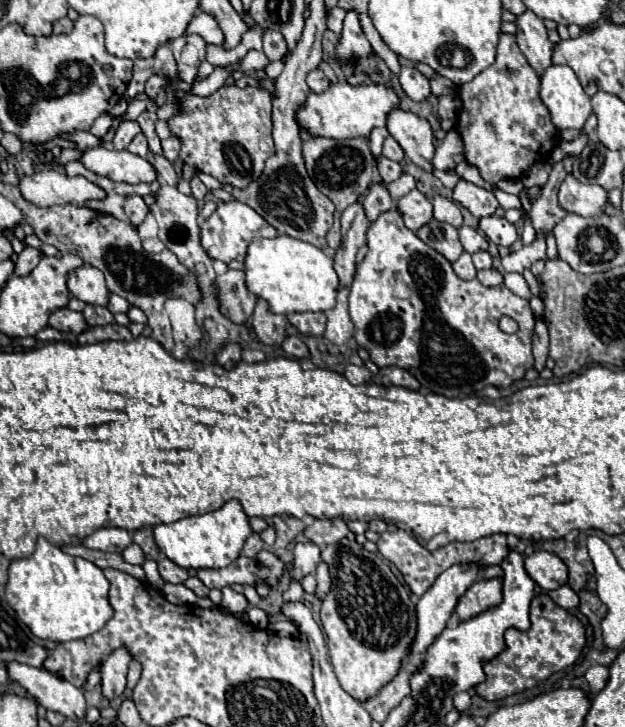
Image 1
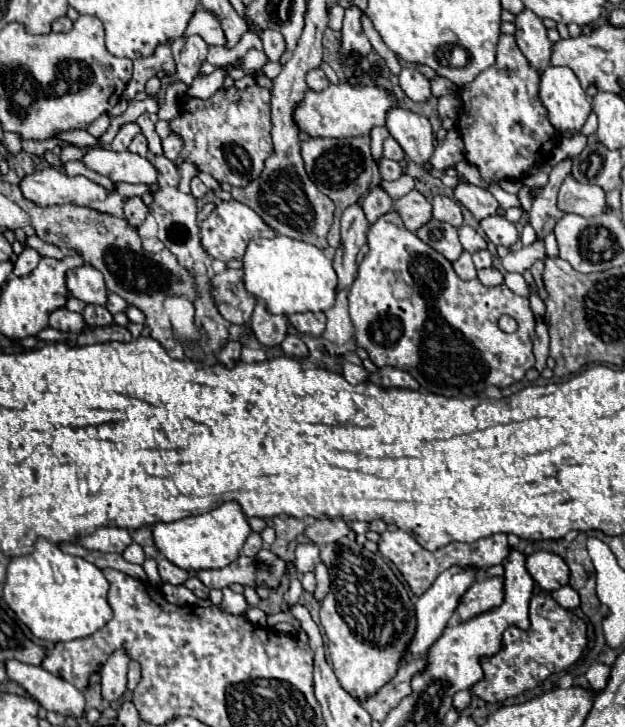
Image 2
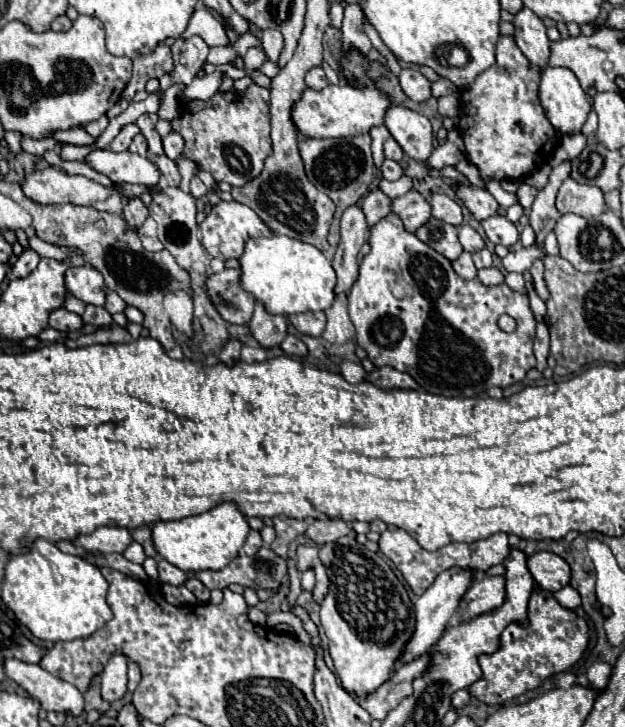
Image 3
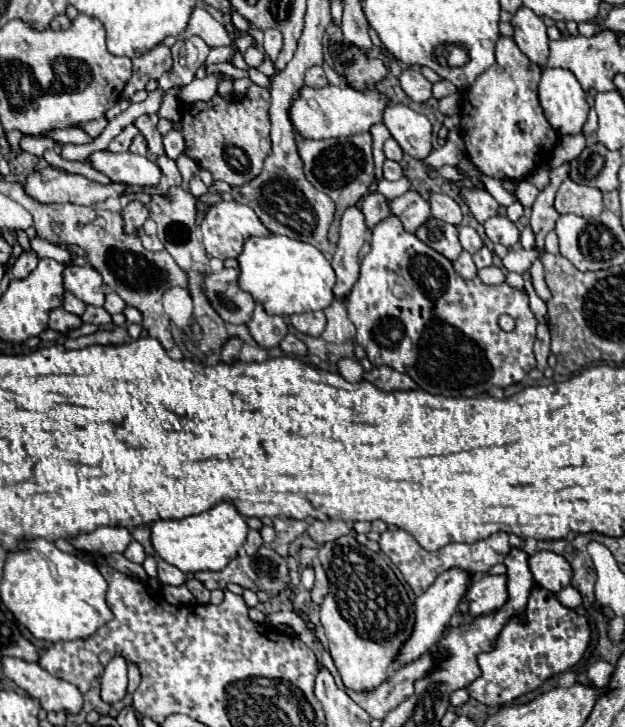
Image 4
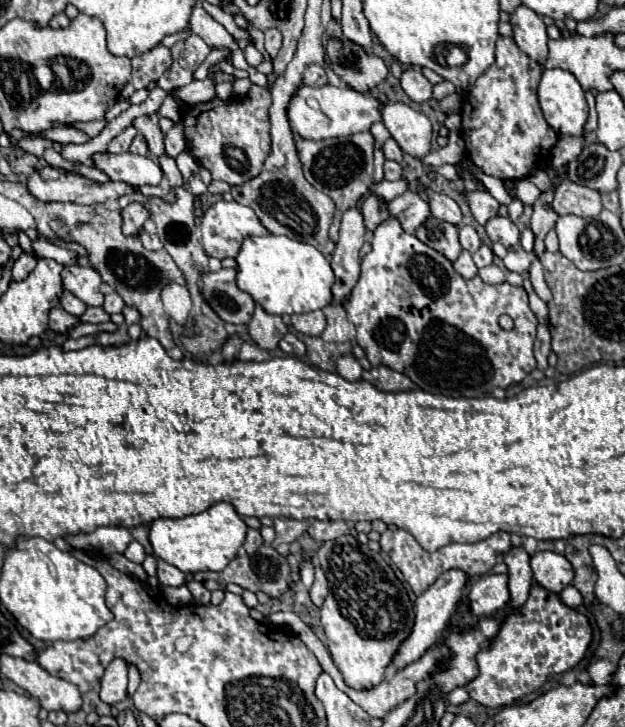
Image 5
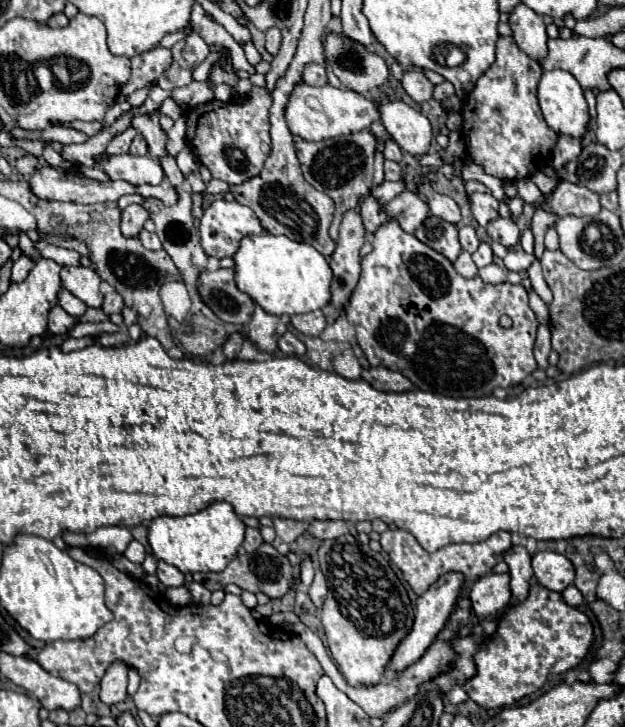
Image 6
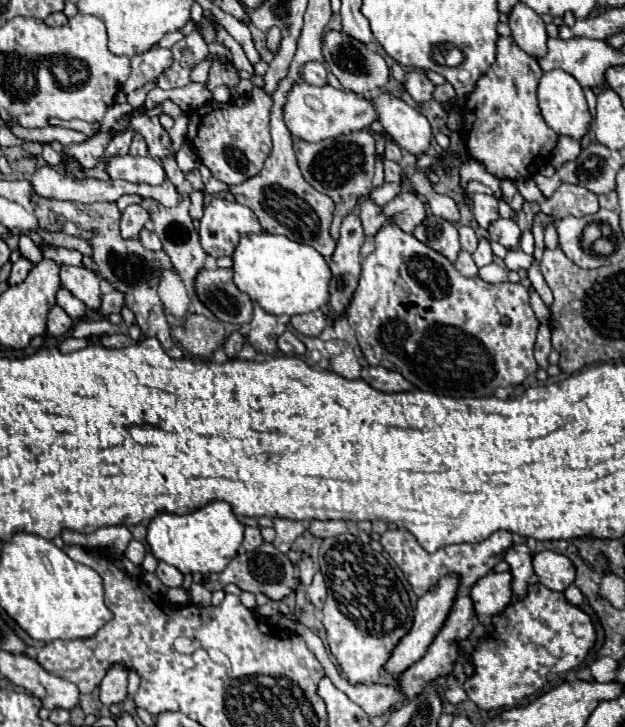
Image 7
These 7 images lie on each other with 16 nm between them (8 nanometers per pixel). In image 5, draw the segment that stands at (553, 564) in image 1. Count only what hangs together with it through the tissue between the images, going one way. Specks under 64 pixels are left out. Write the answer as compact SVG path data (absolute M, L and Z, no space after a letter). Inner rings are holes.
M536 552L530 558L530 568L536 582L550 592L560 592L572 582L572 566L556 552Z

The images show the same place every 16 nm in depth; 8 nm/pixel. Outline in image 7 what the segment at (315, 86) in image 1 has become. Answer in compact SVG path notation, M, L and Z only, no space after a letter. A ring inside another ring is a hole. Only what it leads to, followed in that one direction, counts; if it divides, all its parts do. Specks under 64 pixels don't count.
M306 64L304 66L304 82L312 84L312 86L324 86L326 84L326 68L324 64Z

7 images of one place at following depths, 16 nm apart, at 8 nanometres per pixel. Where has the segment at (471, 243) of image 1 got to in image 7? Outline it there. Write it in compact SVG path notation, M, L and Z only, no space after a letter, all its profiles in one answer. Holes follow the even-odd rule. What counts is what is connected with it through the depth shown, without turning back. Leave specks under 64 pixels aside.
M460 226L458 232L460 232L460 244L462 244L462 248L466 252L474 252L478 248L478 236L476 236L476 232L470 226Z

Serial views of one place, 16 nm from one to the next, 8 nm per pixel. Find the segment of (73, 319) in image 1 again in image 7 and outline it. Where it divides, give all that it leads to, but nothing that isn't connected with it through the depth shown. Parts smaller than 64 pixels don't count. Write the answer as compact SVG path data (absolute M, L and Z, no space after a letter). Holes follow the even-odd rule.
M52 306L48 312L48 336L56 338L56 336L64 336L68 334L68 330L74 326L74 320L60 308L60 306Z

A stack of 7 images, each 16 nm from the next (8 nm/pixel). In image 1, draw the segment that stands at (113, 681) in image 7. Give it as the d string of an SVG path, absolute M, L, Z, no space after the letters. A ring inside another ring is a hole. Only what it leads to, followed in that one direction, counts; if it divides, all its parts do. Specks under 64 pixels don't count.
M116 648L102 664L102 694L112 700L126 690L126 672L132 656L128 648Z

